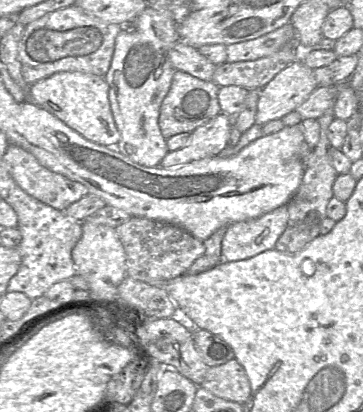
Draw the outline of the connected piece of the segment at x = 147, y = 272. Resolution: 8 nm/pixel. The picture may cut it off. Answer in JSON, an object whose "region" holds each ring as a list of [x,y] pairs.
{"region":[[[131,217],[115,228],[126,254],[127,276],[157,287],[186,274],[192,263],[205,254],[204,242],[179,226],[144,217]]]}

